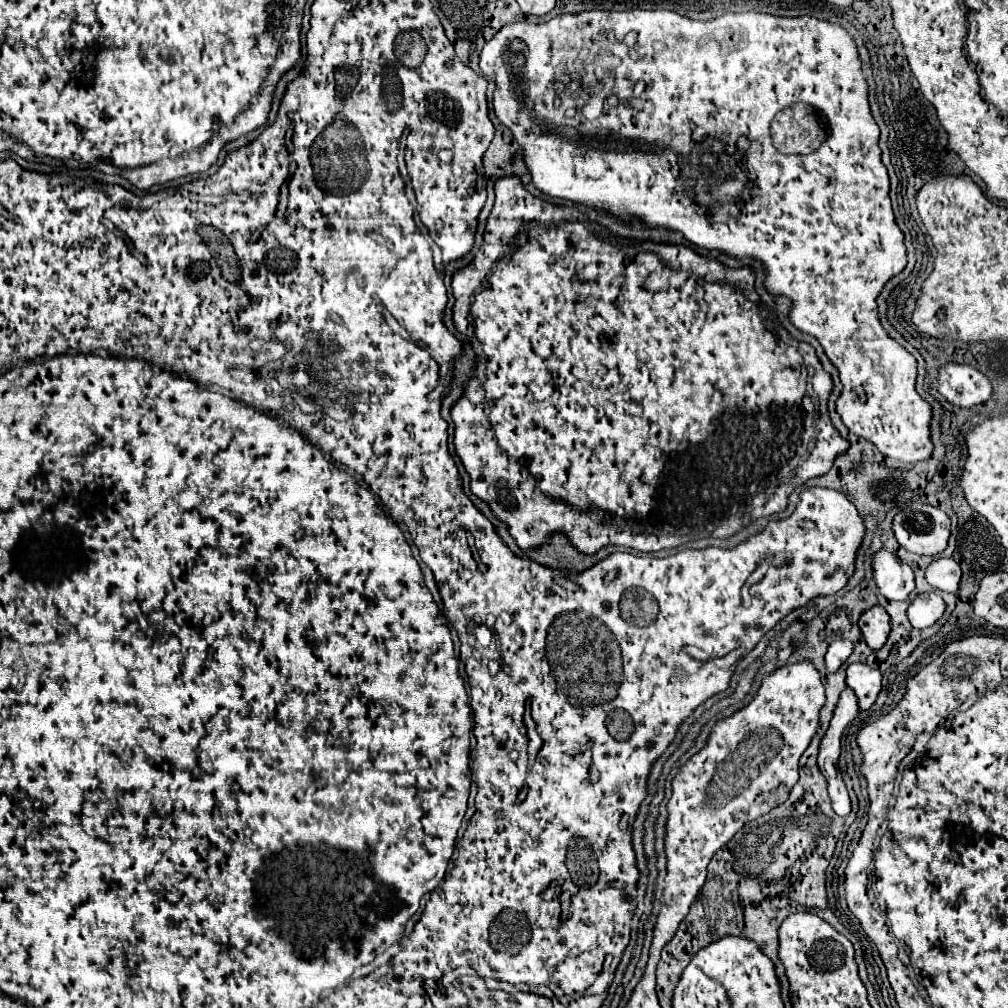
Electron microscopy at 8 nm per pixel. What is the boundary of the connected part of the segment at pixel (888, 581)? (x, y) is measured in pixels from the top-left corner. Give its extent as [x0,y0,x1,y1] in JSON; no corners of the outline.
[872,551,914,601]

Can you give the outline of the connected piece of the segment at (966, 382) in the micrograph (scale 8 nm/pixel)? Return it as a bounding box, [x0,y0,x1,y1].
[938,363,992,407]

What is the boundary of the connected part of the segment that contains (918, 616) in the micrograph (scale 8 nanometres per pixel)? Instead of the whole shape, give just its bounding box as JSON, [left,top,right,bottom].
[908,591,946,629]

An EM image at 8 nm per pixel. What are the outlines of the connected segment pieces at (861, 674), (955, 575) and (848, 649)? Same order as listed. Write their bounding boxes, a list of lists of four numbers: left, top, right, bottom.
[[846,663,882,711],[926,559,962,593],[826,639,852,673]]

